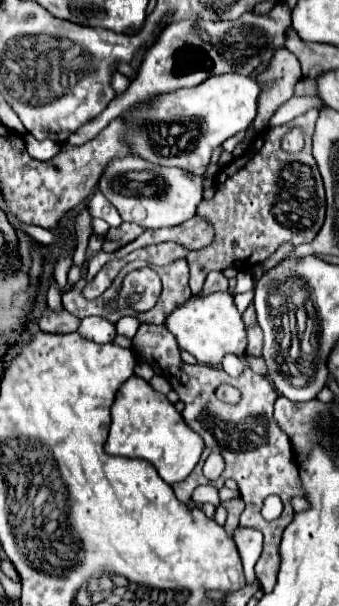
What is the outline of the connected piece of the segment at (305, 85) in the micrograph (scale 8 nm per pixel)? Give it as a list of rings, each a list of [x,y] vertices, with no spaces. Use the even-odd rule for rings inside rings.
[[[302,78],[296,88],[294,88],[294,94],[302,96],[302,94],[308,94],[308,96],[316,96],[316,82],[312,78]]]

